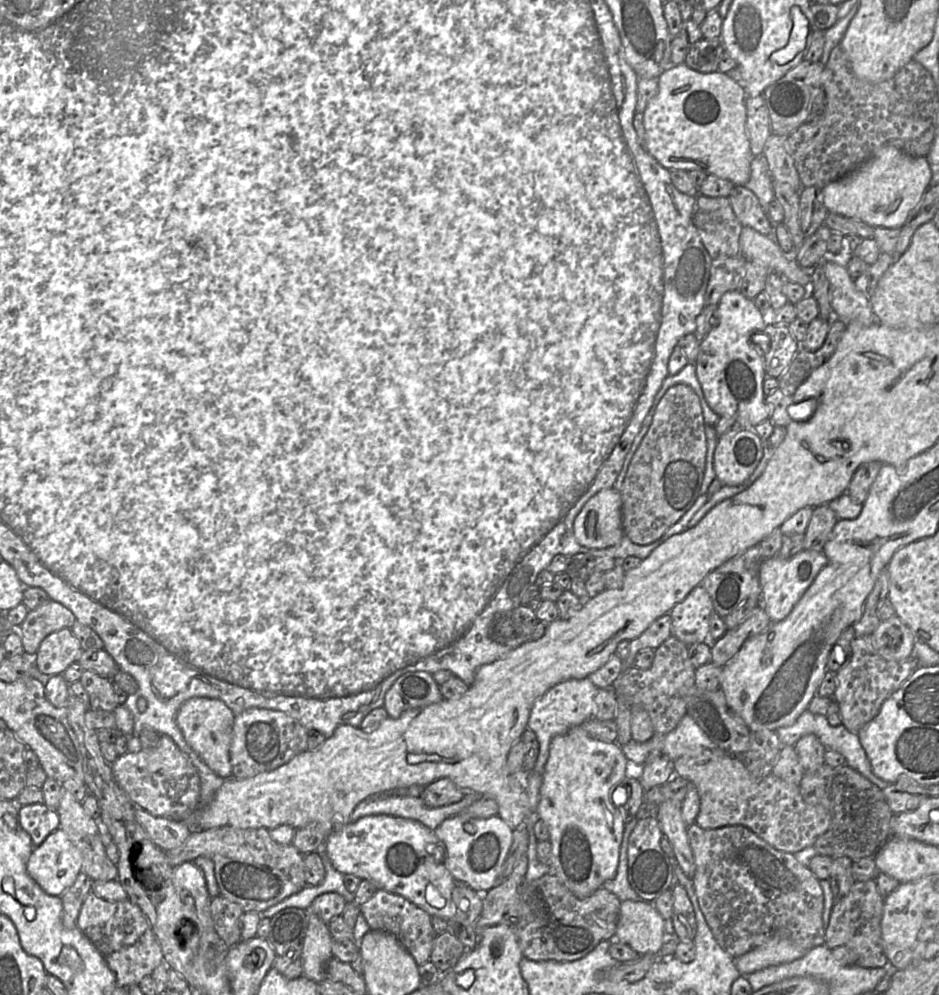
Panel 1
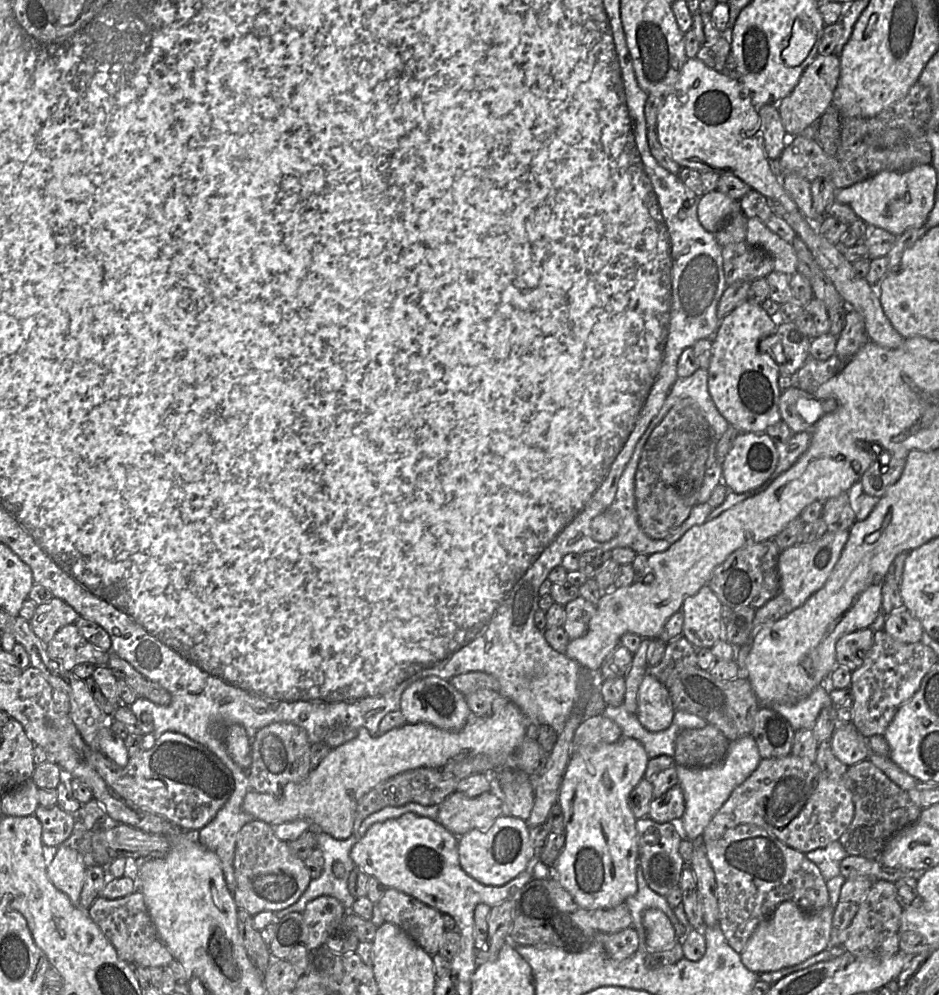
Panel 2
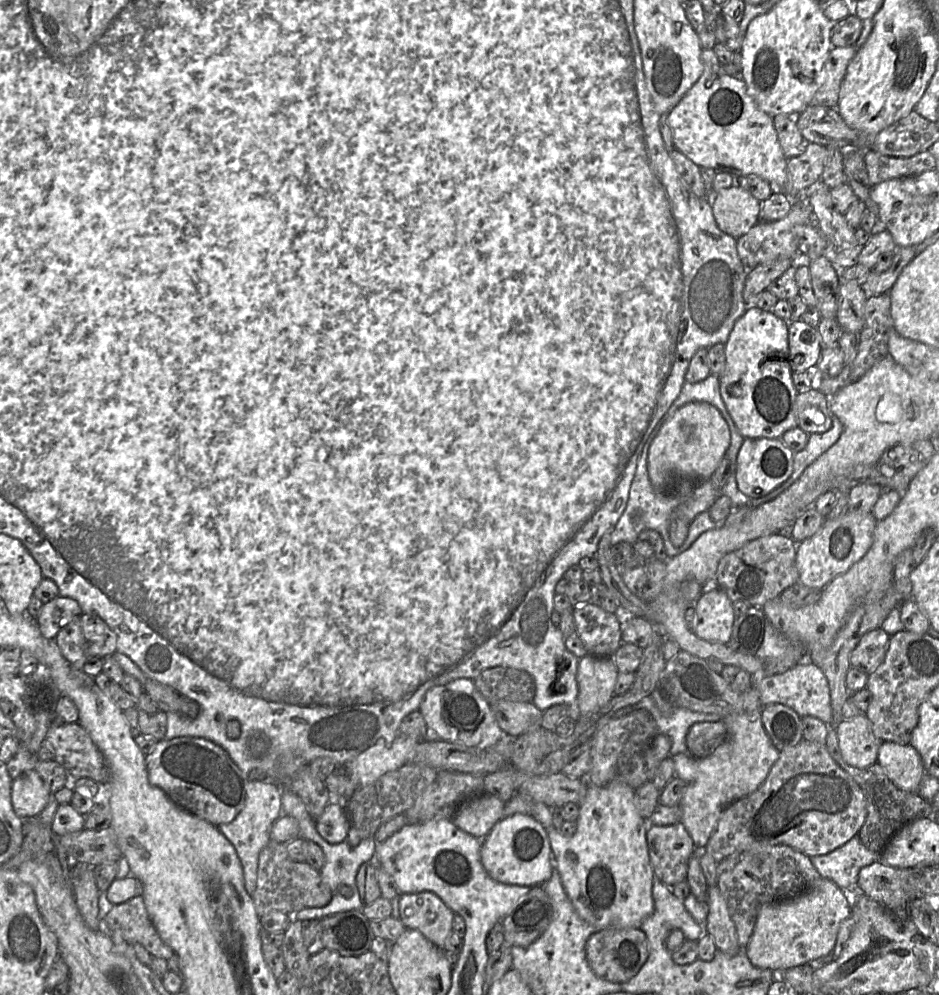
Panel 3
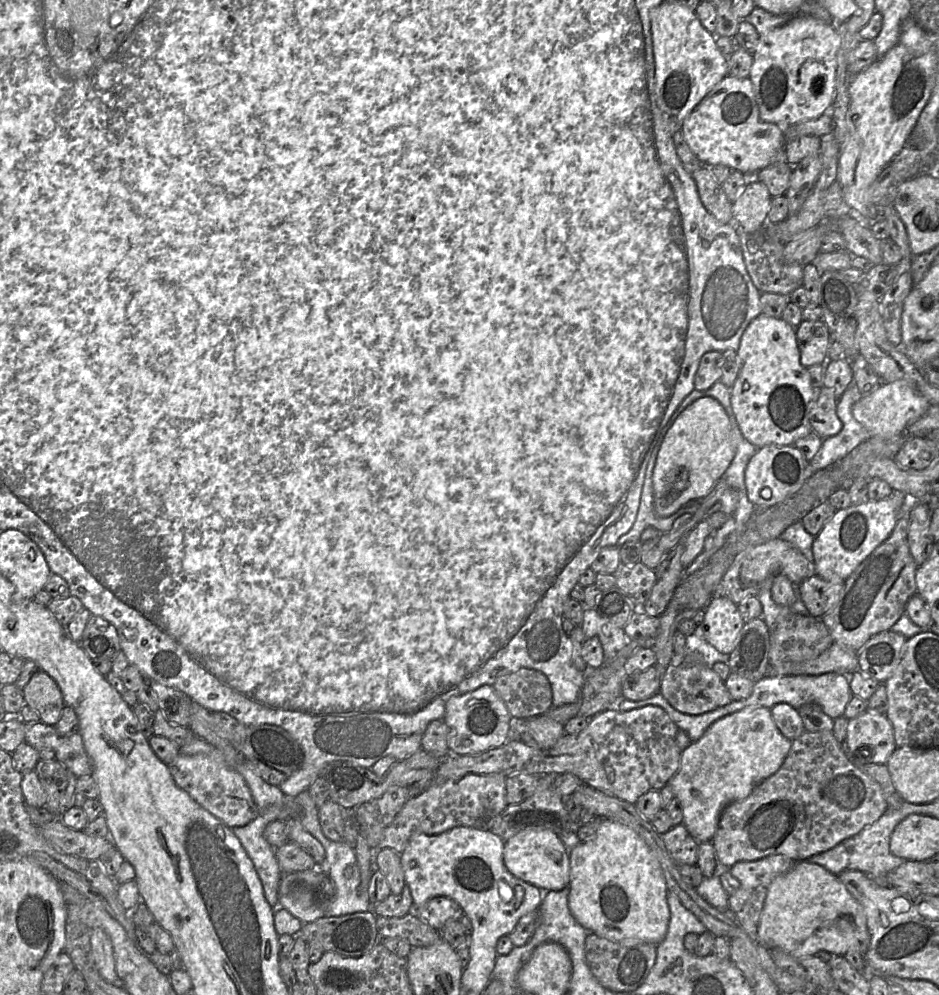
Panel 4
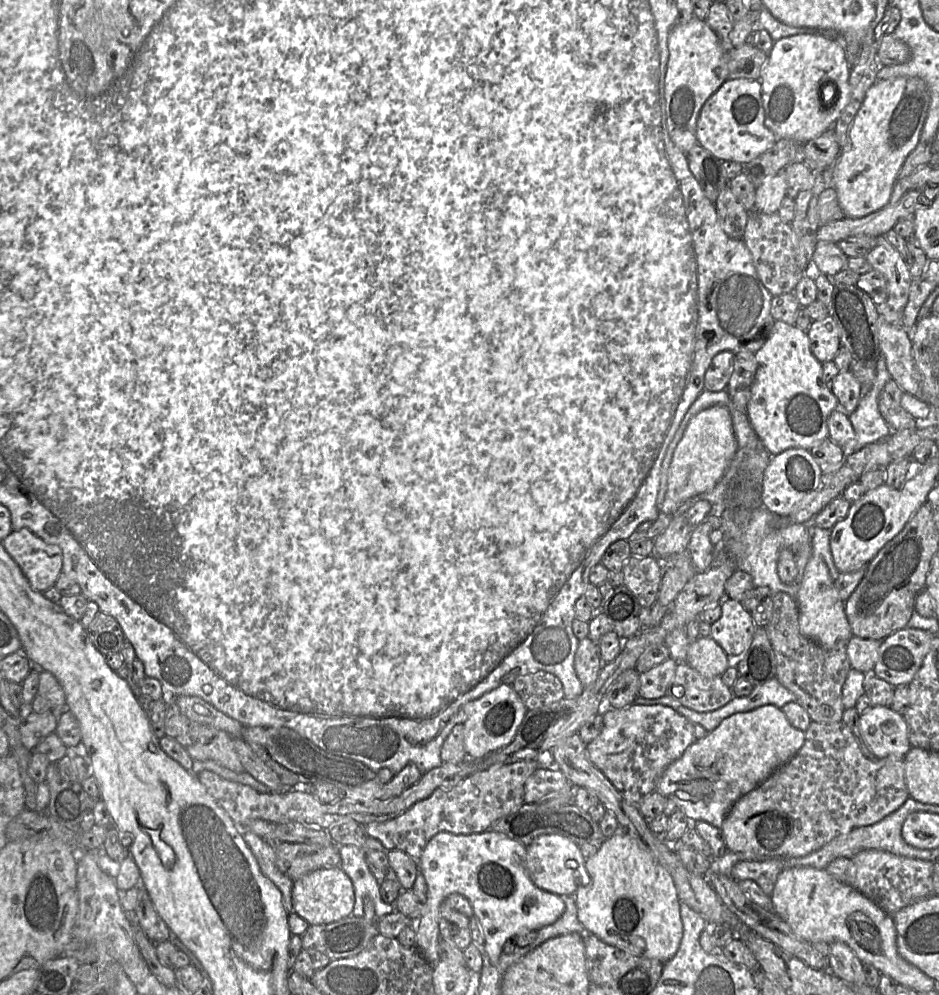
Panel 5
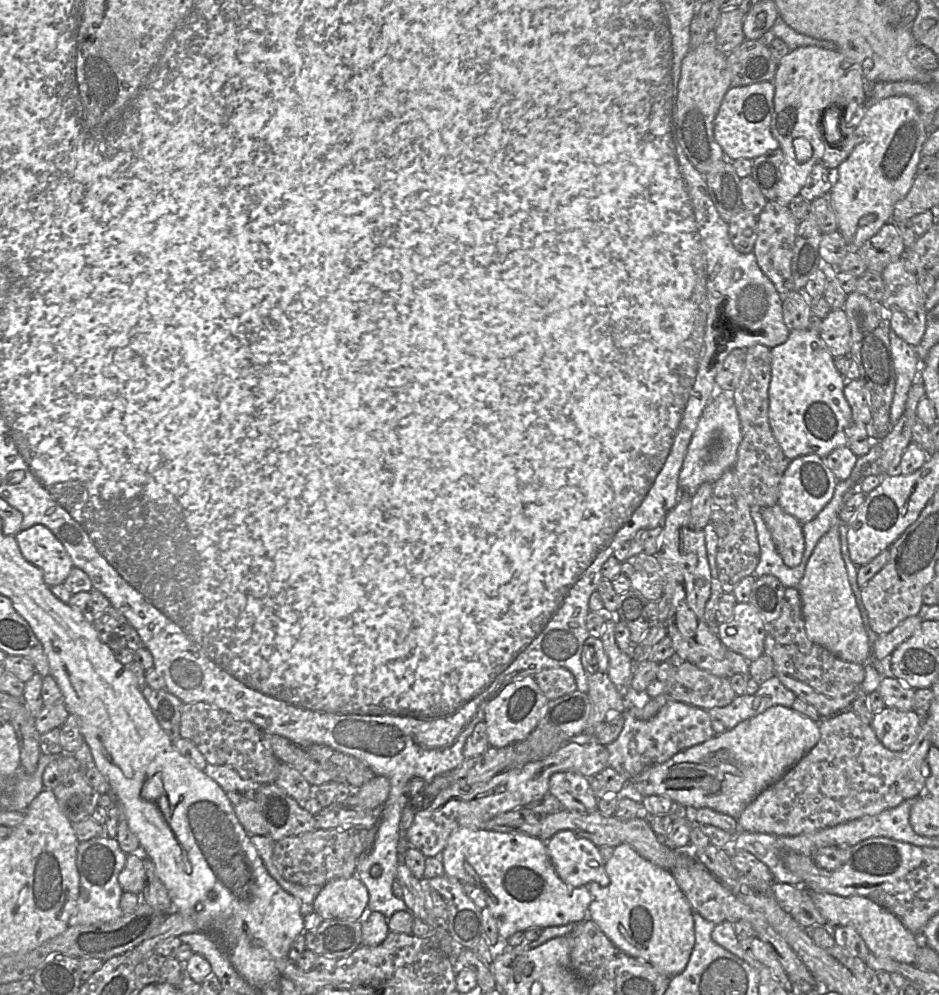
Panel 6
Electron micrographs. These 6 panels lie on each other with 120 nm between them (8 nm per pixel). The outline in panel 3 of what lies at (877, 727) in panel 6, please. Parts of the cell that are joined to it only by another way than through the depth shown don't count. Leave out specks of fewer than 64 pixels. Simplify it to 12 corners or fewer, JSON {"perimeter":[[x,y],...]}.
{"perimeter":[[864,713],[840,720],[836,732],[849,765],[877,762],[883,741]]}

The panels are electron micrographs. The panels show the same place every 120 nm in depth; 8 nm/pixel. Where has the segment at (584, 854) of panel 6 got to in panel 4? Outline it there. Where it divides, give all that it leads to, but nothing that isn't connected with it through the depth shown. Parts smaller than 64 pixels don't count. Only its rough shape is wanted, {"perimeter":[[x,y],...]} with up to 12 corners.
{"perimeter":[[550,830],[506,840],[503,862],[539,889],[569,885],[569,850]]}

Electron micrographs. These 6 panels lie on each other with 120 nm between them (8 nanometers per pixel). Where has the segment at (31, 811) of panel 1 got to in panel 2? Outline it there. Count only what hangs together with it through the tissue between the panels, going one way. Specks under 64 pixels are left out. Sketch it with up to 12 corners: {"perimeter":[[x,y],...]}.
{"perimeter":[[39,805],[42,842],[60,846],[76,818],[58,805]]}

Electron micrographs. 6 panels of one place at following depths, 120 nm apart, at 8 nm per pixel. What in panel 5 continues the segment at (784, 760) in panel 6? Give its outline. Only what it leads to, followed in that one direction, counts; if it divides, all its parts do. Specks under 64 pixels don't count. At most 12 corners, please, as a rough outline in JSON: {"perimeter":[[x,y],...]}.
{"perimeter":[[764,705],[724,719],[656,790],[691,822],[732,806],[801,749]]}

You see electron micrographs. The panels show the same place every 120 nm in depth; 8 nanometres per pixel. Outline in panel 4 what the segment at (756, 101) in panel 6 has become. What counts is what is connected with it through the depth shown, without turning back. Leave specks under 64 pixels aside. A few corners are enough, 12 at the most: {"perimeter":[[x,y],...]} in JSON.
{"perimeter":[[724,77],[680,132],[706,165],[787,162],[749,78]]}

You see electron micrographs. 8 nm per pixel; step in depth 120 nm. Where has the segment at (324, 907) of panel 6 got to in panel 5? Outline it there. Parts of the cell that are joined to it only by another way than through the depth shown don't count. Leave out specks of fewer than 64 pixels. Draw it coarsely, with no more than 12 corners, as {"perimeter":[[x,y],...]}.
{"perimeter":[[340,868],[293,883],[293,911],[309,925],[352,915],[353,884]]}

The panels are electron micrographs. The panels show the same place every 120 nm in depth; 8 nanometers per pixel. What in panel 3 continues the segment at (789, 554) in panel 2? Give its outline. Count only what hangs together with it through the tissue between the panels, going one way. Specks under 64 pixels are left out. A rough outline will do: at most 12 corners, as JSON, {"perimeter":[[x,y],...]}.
{"perimeter":[[871,511],[797,543],[799,583],[821,590],[870,549]]}

